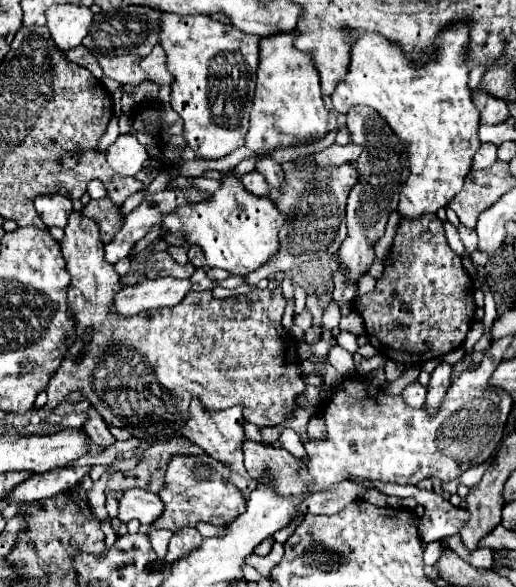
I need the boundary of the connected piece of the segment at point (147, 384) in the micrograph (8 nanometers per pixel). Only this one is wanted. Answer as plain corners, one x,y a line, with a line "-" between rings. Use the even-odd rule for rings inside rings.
72,212
64,232
66,234
60,246
64,252
66,270
72,276
68,286
68,312
76,322
74,334
68,336
68,346
80,342
86,330
90,330
90,340
84,342
80,354
74,358
64,356
60,368
50,376
46,388
46,412
52,412
60,402
68,398
70,392
80,390
80,394
90,400
106,424
132,428
130,434
146,444
176,436
176,430
188,418
188,404
192,398
200,398
208,410
224,410
242,404
244,418
256,426
276,426
290,416
294,398
306,386
298,370
300,358
296,354
296,340
290,338
290,332
284,330
280,322
286,306
282,288
256,288
248,296
232,296
224,300
216,300
210,290
192,290
178,306
122,318
120,314
114,314
114,294
118,294
124,284
114,266
104,260
104,244
100,242
96,222
84,218
80,212

